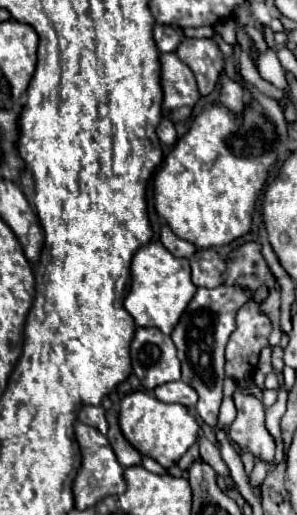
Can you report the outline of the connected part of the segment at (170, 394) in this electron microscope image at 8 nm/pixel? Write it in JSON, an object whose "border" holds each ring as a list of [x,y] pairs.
{"border":[[[177,380],[177,382],[167,382],[167,384],[163,384],[163,386],[157,386],[157,388],[153,390],[153,394],[155,394],[155,398],[161,400],[161,402],[177,402],[177,404],[183,404],[183,406],[187,406],[187,408],[197,404],[197,394],[195,394],[195,390],[193,390],[189,384],[181,382],[181,380]]]}

